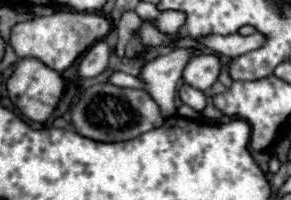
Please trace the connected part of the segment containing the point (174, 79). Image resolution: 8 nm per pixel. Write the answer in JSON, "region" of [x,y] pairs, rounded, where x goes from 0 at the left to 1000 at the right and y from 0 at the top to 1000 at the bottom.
{"region":[[[605,240],[570,280],[543,280],[536,300],[502,310],[481,360],[495,450],[515,460],[515,480],[529,480],[564,590],[605,570],[598,460],[639,320],[667,290],[667,270],[667,240]]]}

